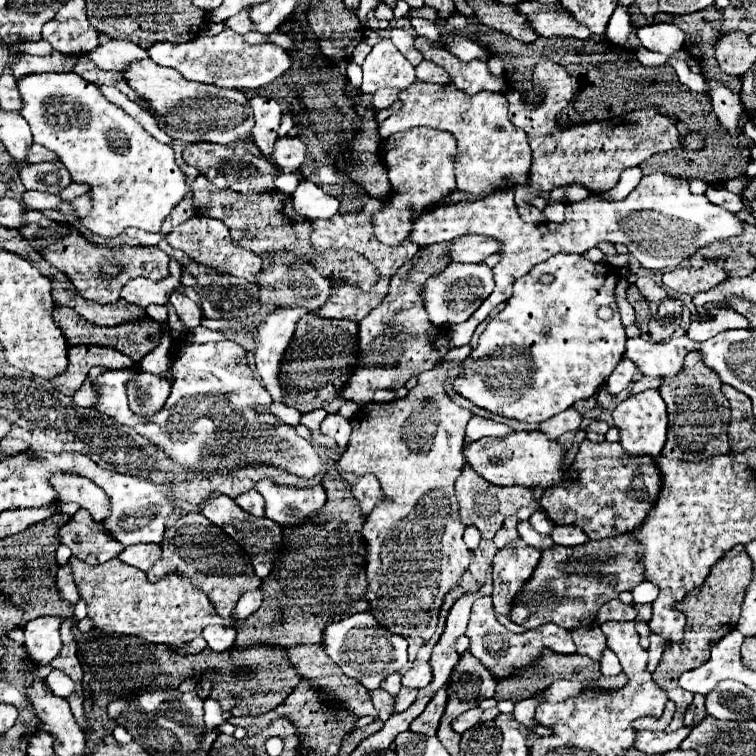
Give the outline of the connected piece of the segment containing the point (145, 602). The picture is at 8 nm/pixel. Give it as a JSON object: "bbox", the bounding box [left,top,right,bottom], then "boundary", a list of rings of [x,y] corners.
{"bbox":[69,557,225,647],"boundary":[[[71,557],[69,565],[73,569],[79,595],[87,601],[87,617],[93,621],[95,629],[135,635],[151,643],[183,647],[195,637],[199,637],[207,625],[225,623],[225,619],[217,615],[207,595],[195,585],[191,585],[187,577],[175,571],[171,571],[157,583],[149,583],[143,571],[125,565],[119,559],[111,559],[103,565],[89,567],[83,561]]]}

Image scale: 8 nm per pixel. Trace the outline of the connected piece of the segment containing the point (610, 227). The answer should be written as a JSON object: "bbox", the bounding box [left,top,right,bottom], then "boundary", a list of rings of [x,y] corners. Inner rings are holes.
{"bbox":[409,173,743,347],"boundary":[[[649,173],[643,175],[639,185],[623,201],[611,203],[603,199],[601,193],[589,193],[583,201],[565,205],[563,223],[539,223],[539,225],[521,225],[513,203],[513,191],[501,191],[501,195],[491,195],[481,201],[461,201],[455,205],[441,205],[415,221],[415,229],[409,235],[411,243],[419,247],[429,247],[435,243],[451,241],[459,235],[487,235],[501,243],[499,255],[501,261],[493,267],[495,295],[483,301],[483,305],[467,319],[467,323],[455,325],[449,329],[447,339],[449,347],[463,347],[469,343],[477,325],[499,305],[509,301],[513,283],[527,275],[537,263],[547,261],[557,253],[585,253],[601,241],[623,243],[629,249],[629,255],[635,257],[645,269],[675,269],[687,261],[697,249],[707,243],[721,241],[733,235],[743,233],[743,225],[737,215],[725,211],[707,201],[705,195],[693,195],[689,191],[689,182],[677,179],[669,173]]]}

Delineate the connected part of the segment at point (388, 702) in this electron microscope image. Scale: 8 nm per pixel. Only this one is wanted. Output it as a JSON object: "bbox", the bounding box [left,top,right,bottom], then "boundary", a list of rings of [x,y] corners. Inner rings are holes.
{"bbox":[371,689,393,713],"boundary":[[[373,689],[371,691],[371,703],[373,703],[373,707],[377,711],[393,713],[393,697],[387,691],[383,691],[383,689]]]}

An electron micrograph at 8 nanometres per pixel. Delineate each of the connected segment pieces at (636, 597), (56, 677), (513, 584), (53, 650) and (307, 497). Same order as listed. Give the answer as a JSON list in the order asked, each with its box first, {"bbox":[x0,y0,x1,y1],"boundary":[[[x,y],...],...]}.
[{"bbox":[631,581,659,603],"boundary":[[[647,581],[639,583],[639,585],[631,591],[633,603],[653,603],[653,601],[657,599],[657,593],[659,593],[659,589],[657,589],[653,583],[647,583]]]},{"bbox":[47,671,75,697],"boundary":[[[51,671],[51,675],[47,677],[47,685],[59,697],[69,697],[69,693],[73,693],[75,689],[75,683],[63,671]]]},{"bbox":[493,539,541,615],"boundary":[[[517,539],[497,551],[493,559],[493,607],[495,613],[507,615],[511,599],[523,587],[537,567],[541,551]]]},{"bbox":[25,617,61,665],"boundary":[[[39,617],[25,627],[25,649],[37,665],[47,665],[61,649],[59,617]]]},{"bbox":[255,479,325,525],"boundary":[[[261,479],[255,483],[255,489],[265,499],[265,517],[279,525],[295,525],[325,505],[325,489],[321,485],[297,489]]]}]

